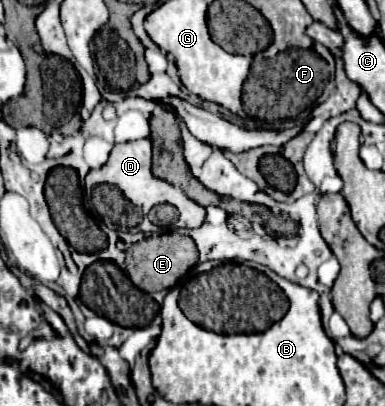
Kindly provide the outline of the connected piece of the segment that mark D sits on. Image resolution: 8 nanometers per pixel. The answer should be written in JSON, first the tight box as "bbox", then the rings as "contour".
{"bbox":[86,139,206,229],"contour":[[[140,139],[140,141],[130,141],[130,143],[118,143],[118,145],[114,145],[108,163],[102,165],[100,169],[90,171],[86,175],[86,189],[92,189],[98,183],[110,183],[110,185],[120,187],[122,193],[124,193],[124,197],[132,205],[140,207],[144,211],[144,215],[154,205],[158,205],[158,203],[170,203],[170,205],[178,207],[178,211],[180,211],[180,223],[176,223],[178,229],[184,229],[184,227],[200,227],[204,223],[206,209],[202,205],[198,205],[192,199],[188,199],[184,195],[184,191],[178,191],[178,187],[170,185],[164,179],[156,179],[152,175],[152,143],[150,143],[150,139]]]}

